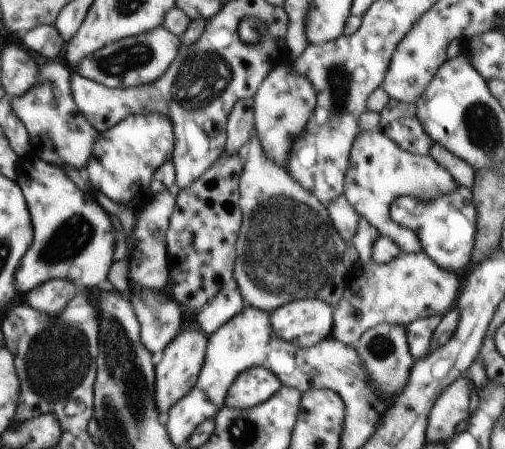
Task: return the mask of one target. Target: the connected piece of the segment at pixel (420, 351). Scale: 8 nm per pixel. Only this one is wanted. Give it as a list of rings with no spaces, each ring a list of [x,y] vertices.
[[[442,315],[420,317],[405,328],[409,352],[414,361],[424,359],[429,354],[432,336],[442,318]]]

